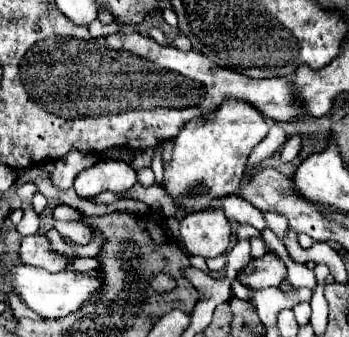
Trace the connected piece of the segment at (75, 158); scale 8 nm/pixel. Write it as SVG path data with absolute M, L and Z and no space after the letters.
M69 152L69 156L65 156L65 160L55 160L53 162L53 172L49 174L51 184L57 186L59 190L67 190L73 186L75 176L93 166L97 162L97 158L89 152Z

